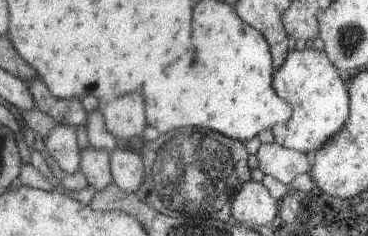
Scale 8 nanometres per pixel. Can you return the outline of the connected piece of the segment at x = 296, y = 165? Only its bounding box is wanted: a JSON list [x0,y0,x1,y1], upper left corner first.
[255,141,311,185]

